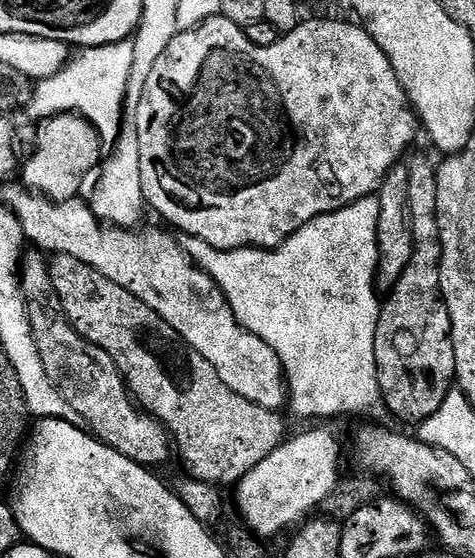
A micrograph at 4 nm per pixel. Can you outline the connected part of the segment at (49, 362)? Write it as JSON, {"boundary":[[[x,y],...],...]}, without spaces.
{"boundary":[[[37,249],[26,250],[21,261],[21,291],[25,294],[35,349],[39,349],[39,357],[43,357],[43,369],[47,369],[47,377],[51,377],[54,385],[61,390],[63,401],[67,401],[67,405],[71,405],[71,409],[83,417],[85,427],[94,439],[123,453],[123,457],[131,461],[157,469],[160,463],[174,458],[173,438],[158,419],[142,412],[129,394],[129,386],[111,353],[87,342],[73,328],[63,309],[63,301],[59,301],[59,293],[55,293],[49,264],[50,260]]]}

